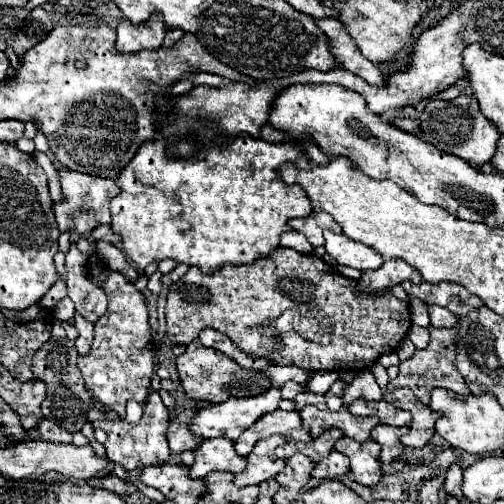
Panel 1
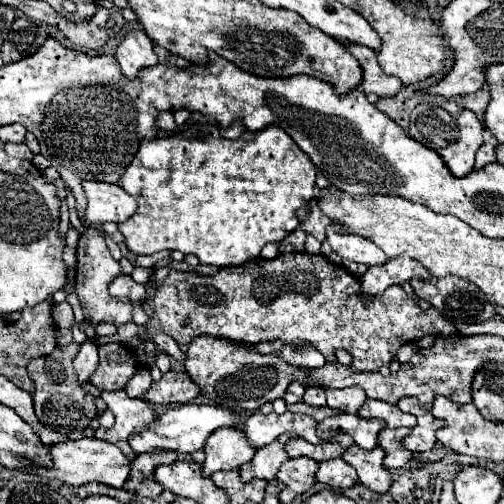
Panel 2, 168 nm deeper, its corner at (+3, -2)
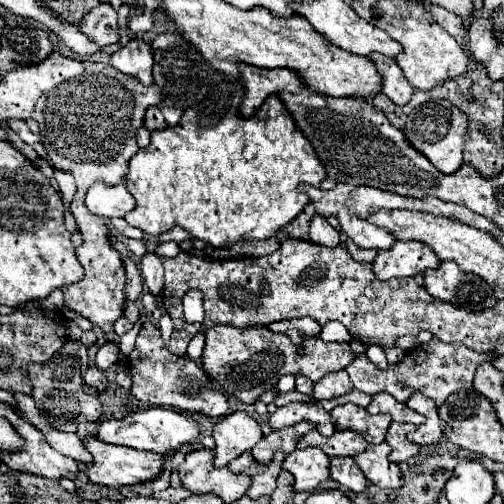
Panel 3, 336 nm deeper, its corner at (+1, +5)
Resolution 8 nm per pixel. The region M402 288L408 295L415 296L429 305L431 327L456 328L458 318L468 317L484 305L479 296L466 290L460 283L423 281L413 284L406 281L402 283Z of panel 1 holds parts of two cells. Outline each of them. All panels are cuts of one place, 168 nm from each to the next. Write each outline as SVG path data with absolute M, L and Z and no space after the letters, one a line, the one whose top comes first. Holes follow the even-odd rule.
M403 282L402 288L408 295L415 296L420 301L428 305L441 306L457 318L468 317L474 310L484 305L479 296L466 290L460 283L440 282L413 284L413 282Z
M429 305L428 313L430 315L431 327L456 328L459 323L456 315L441 306Z

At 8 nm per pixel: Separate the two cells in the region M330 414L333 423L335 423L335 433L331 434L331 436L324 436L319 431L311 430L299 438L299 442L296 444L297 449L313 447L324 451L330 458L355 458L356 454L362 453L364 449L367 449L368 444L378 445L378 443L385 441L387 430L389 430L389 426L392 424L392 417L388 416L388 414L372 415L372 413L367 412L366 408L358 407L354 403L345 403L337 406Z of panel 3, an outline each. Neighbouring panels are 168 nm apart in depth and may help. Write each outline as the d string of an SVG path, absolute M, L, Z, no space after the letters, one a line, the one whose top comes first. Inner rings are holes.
M345 403L335 407L331 412L336 430L347 430L360 433L367 444L378 445L385 441L387 430L392 424L388 414L372 415L366 408L354 403Z
M311 430L303 437L300 437L296 444L297 449L307 449L313 447L324 451L330 458L351 457L362 453L367 449L367 441L360 433L347 430L336 430L331 436L324 436L319 431Z

